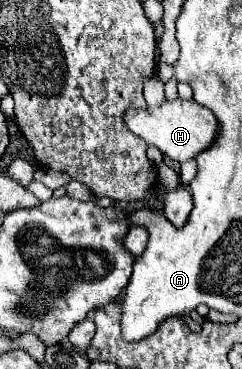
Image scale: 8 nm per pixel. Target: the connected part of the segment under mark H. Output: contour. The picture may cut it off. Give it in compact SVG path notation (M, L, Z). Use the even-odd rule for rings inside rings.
M164 101L158 109L140 109L140 111L126 111L126 127L142 137L148 145L158 147L166 157L172 161L184 163L194 159L198 153L206 151L214 145L216 135L220 131L220 125L216 123L216 117L206 107L200 107L196 101Z

